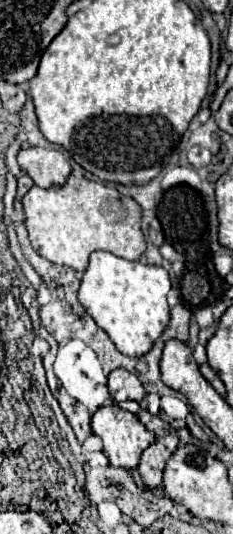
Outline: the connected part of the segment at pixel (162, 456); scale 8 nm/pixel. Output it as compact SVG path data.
M140 411L138 419L150 431L154 431L158 435L158 441L142 453L142 459L138 465L140 477L148 489L162 489L162 473L166 467L166 461L172 457L174 449L178 447L178 433L174 429L170 429L160 417L156 417L148 411Z

